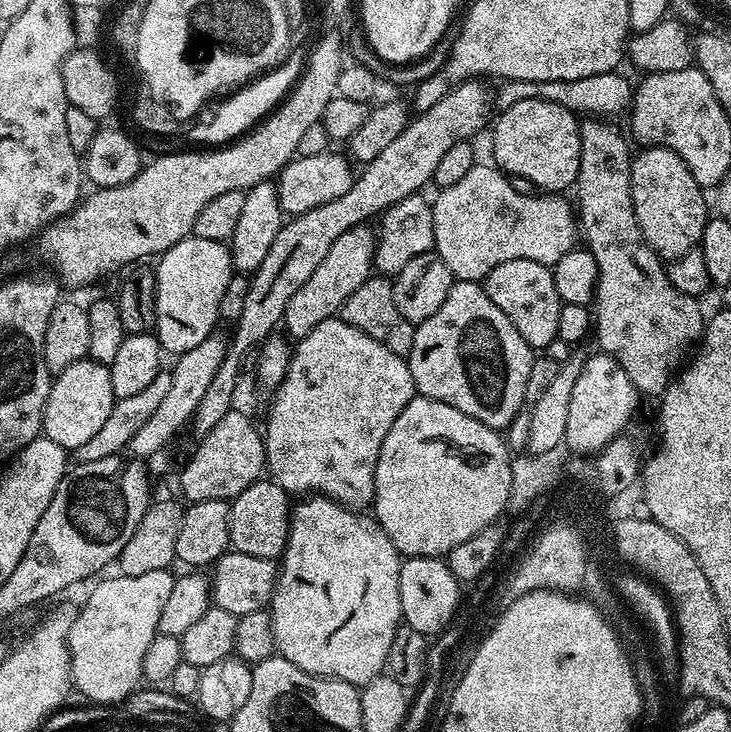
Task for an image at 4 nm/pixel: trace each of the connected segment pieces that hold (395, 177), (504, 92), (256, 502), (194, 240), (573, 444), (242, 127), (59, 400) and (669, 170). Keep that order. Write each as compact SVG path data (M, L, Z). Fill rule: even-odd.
M473 78L451 88L442 99L434 102L434 106L430 106L430 110L413 115L402 134L398 134L398 138L394 138L394 142L390 142L390 146L386 146L386 150L382 150L378 158L359 169L350 190L346 190L342 198L334 198L334 202L316 206L306 214L285 219L262 266L251 273L246 303L242 305L242 314L238 314L234 321L233 328L236 329L230 335L222 366L218 366L218 374L214 374L213 381L210 382L202 402L198 402L198 410L190 421L190 428L196 431L197 437L214 430L214 425L226 413L233 411L231 399L235 384L242 375L240 367L243 355L260 348L281 327L290 298L294 298L294 294L306 283L306 278L314 274L314 270L321 264L322 258L326 258L330 246L334 246L339 236L346 234L346 230L371 221L371 216L379 217L390 206L402 202L402 198L410 198L424 190L420 188L430 184L438 170L438 162L442 162L450 146L463 140L471 141L472 136L478 135L484 127L484 131L489 127L494 106L490 101L490 90L488 94L488 88L484 84L487 83Z
M610 71L591 75L589 78L574 80L554 79L550 82L526 82L525 80L509 80L501 83L499 90L494 94L494 104L499 111L504 111L517 102L526 98L542 98L544 101L558 102L580 116L592 118L616 118L629 109L634 91L633 85L621 73Z
M261 478L255 480L242 494L238 494L230 503L230 538L232 539L231 547L242 554L254 554L254 558L266 558L267 560L279 561L284 554L284 547L288 541L288 531L292 521L293 505L288 504L290 500L289 493L282 490L276 481L271 478Z
M190 235L182 242L170 246L160 253L154 264L156 273L156 326L154 334L160 340L161 349L165 353L179 354L186 350L194 350L198 342L213 335L215 324L220 320L220 303L222 294L226 294L226 286L234 274L232 253L229 245L222 240L198 238Z
M597 351L596 356L589 355L582 366L582 374L578 374L578 382L574 382L574 395L570 398L570 415L566 422L564 444L576 454L598 454L615 436L621 435L624 428L632 420L636 407L642 401L641 393L636 391L630 378L626 378L626 370L612 356Z
M303 55L290 56L283 62L277 63L271 70L265 71L259 78L237 87L229 95L233 95L229 100L221 99L219 101L221 104L217 106L216 113L205 124L193 123L191 125L191 127L193 126L192 136L200 143L197 145L224 146L245 135L253 126L259 125L260 121L265 119L288 95L292 85L299 80L301 71L305 67L306 60Z
M91 358L74 362L74 366L66 366L66 370L55 373L44 407L43 435L49 436L66 450L75 450L90 442L90 438L102 430L106 418L110 418L110 410L117 402L110 386L111 373L109 365L99 364Z
M644 146L632 157L630 190L634 202L634 214L646 242L665 261L677 260L682 254L697 247L710 219L710 204L704 201L705 189L694 182L694 174L669 148Z

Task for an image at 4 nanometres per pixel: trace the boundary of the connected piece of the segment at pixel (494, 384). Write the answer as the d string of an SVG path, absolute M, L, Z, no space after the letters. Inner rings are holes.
M456 280L446 302L416 325L414 346L406 359L419 395L446 402L486 426L504 430L519 414L524 400L526 404L534 349L514 330L514 322L490 302L483 283Z

